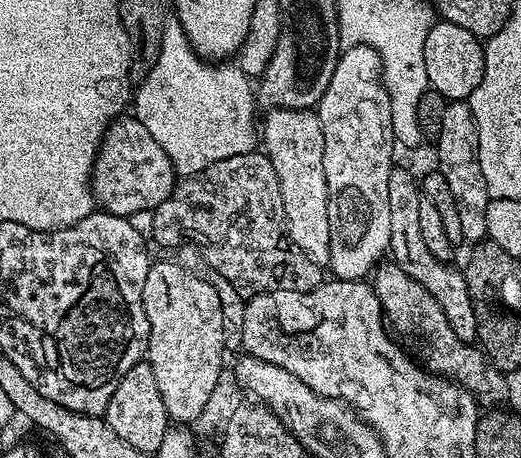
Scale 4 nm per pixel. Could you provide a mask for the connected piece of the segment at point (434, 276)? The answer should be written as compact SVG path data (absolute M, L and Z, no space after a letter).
M398 165L391 166L390 180L388 181L388 201L390 202L390 250L392 261L412 281L416 281L436 297L436 305L444 309L444 317L448 319L448 325L452 327L456 337L460 337L468 344L473 344L478 338L478 326L476 325L476 309L472 305L472 297L468 293L465 274L458 271L449 262L432 257L432 252L424 246L424 237L420 237L420 194L419 184L404 168Z

